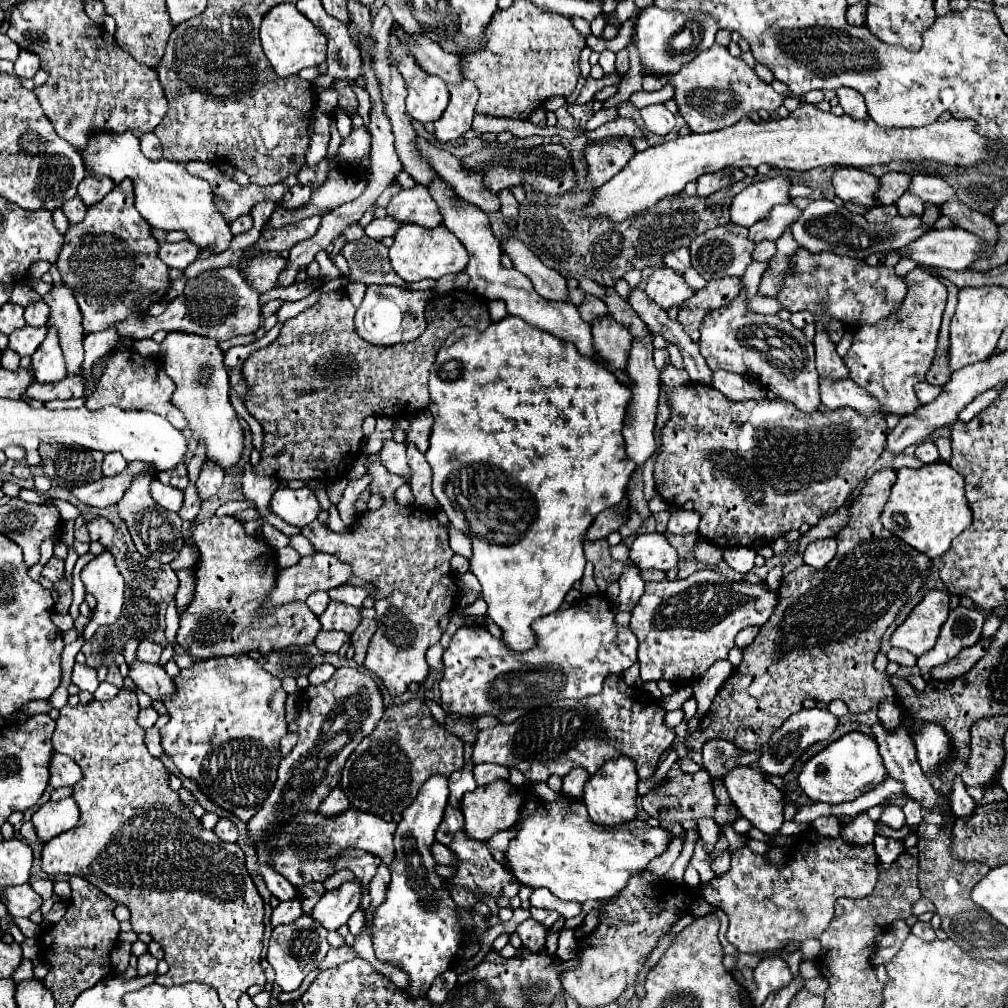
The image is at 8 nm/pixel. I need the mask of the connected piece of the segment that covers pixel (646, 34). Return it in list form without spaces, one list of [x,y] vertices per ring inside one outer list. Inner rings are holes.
[[[650,5],[648,9],[644,9],[644,13],[640,15],[640,21],[638,21],[638,27],[636,27],[636,35],[632,39],[634,45],[640,51],[642,65],[648,67],[656,75],[668,75],[668,73],[678,71],[678,67],[682,67],[686,61],[690,61],[692,53],[672,53],[672,47],[670,47],[672,35],[680,33],[690,19],[692,19],[692,15],[688,15],[688,13],[662,11],[658,7],[654,7],[654,5]]]

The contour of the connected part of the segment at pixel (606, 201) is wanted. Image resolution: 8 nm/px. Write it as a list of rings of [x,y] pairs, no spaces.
[[[802,105],[792,111],[786,119],[762,117],[760,123],[750,119],[740,119],[738,123],[710,133],[690,133],[688,137],[678,137],[646,151],[634,153],[628,165],[604,183],[592,201],[586,207],[586,213],[596,219],[596,215],[608,217],[612,221],[622,221],[642,209],[652,207],[658,199],[676,195],[684,191],[688,181],[696,181],[704,173],[714,173],[726,167],[758,167],[762,163],[792,169],[808,171],[822,165],[848,165],[848,167],[870,167],[884,165],[890,161],[926,161],[934,159],[946,165],[976,165],[990,157],[996,157],[998,151],[988,147],[988,141],[974,131],[974,121],[950,119],[946,123],[932,123],[926,127],[912,129],[886,129],[878,127],[870,117],[852,119],[850,115],[824,113],[816,105]]]

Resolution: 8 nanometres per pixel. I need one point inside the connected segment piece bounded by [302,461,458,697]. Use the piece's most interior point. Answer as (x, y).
(402, 552)

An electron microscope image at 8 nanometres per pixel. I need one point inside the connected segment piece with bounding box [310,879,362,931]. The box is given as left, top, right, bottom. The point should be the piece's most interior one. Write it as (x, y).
(334, 909)

